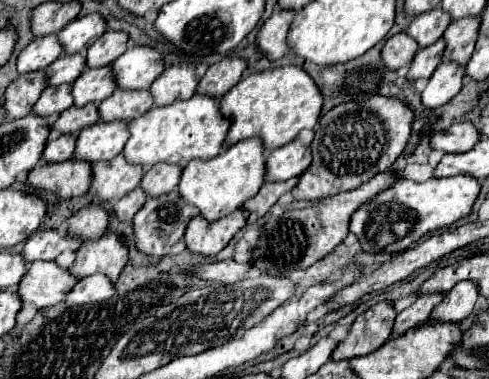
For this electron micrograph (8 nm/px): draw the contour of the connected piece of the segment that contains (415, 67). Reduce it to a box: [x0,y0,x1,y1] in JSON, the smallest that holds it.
[408,38,446,80]

